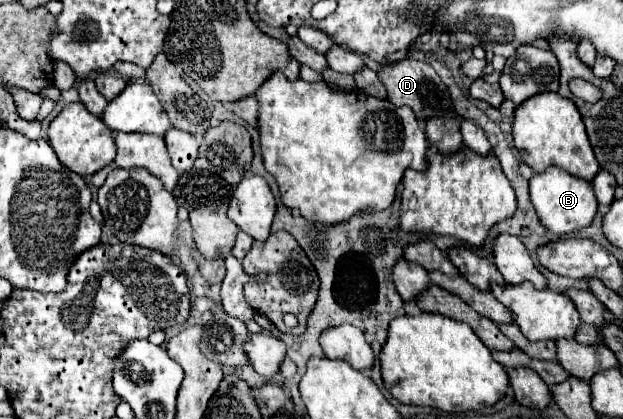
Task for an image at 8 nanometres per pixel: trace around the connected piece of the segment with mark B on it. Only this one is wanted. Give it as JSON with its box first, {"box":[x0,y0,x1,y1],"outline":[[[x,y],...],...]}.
{"box":[529,166,597,236],"outline":[[[549,166],[545,172],[533,174],[533,178],[529,180],[529,192],[531,192],[531,202],[537,210],[539,220],[543,222],[543,226],[547,230],[555,232],[557,236],[571,234],[571,232],[577,232],[577,230],[589,226],[597,212],[597,200],[595,200],[591,182],[571,176],[569,172],[565,172],[557,166]]]}

